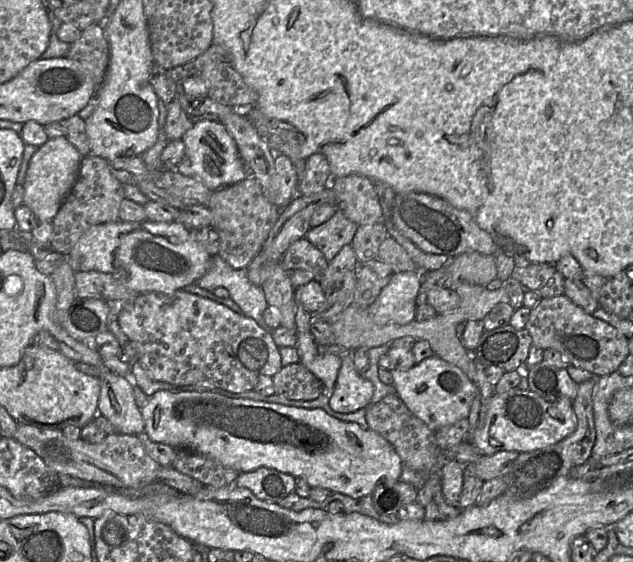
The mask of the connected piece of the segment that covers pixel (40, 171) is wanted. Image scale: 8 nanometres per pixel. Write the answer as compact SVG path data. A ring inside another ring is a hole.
M64 136L48 139L31 157L24 182L23 204L35 215L38 221L52 221L65 198L73 188L79 173L83 156Z

